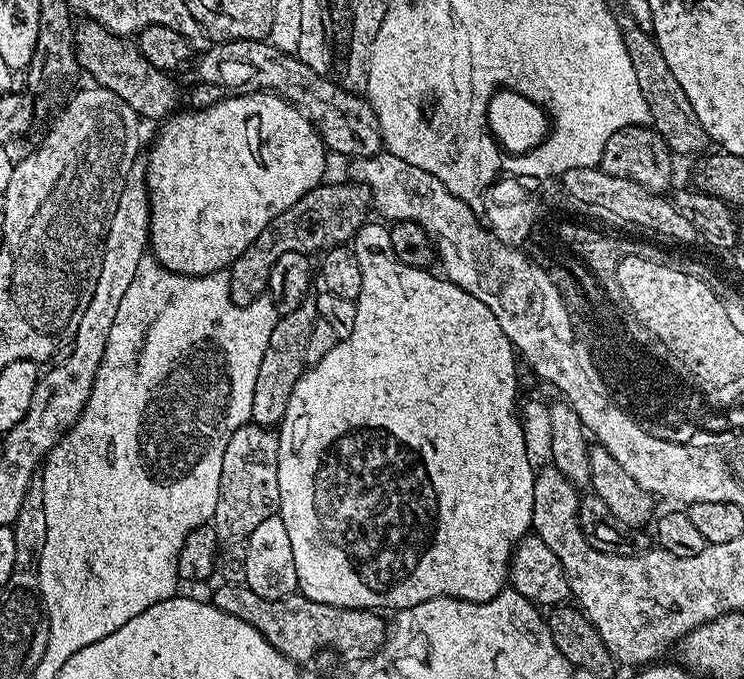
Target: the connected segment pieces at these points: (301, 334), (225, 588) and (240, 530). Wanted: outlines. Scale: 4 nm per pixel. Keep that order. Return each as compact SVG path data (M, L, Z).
M305 306L277 319L266 354L262 354L262 366L258 366L258 382L254 382L253 425L275 429L284 420L290 394L294 394L294 386L306 370L306 342L310 342L310 330L317 318L315 307Z
M221 583L220 589L210 596L211 603L218 610L230 614L234 618L242 618L258 634L268 639L270 644L283 656L297 662L311 658L315 652L324 652L333 648L336 652L356 652L361 648L364 652L372 652L384 640L384 624L377 613L362 608L335 608L322 602L314 602L302 594L284 596L280 600L258 598L248 585Z
M242 427L233 432L222 460L218 502L210 524L216 529L217 541L225 545L232 544L235 540L247 541L261 522L277 515L280 507L276 449L272 446L252 448L252 436L248 431L247 427Z

